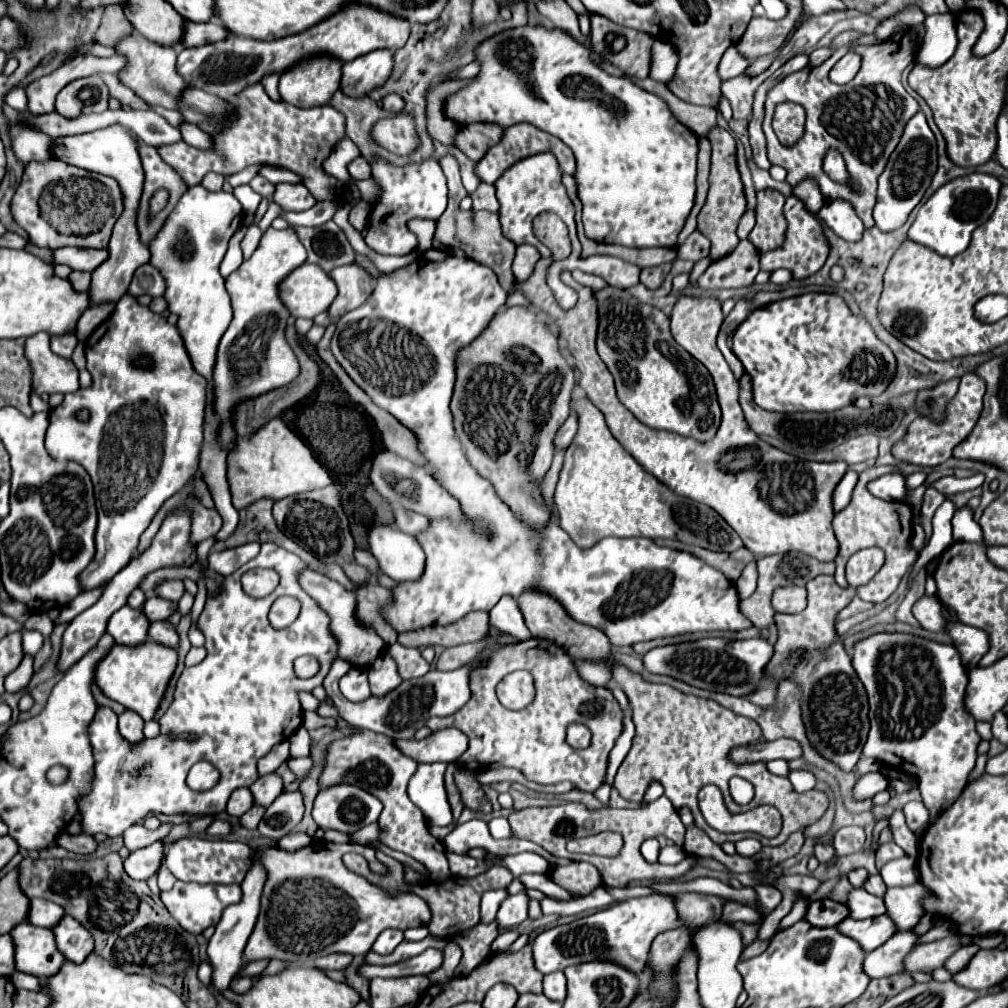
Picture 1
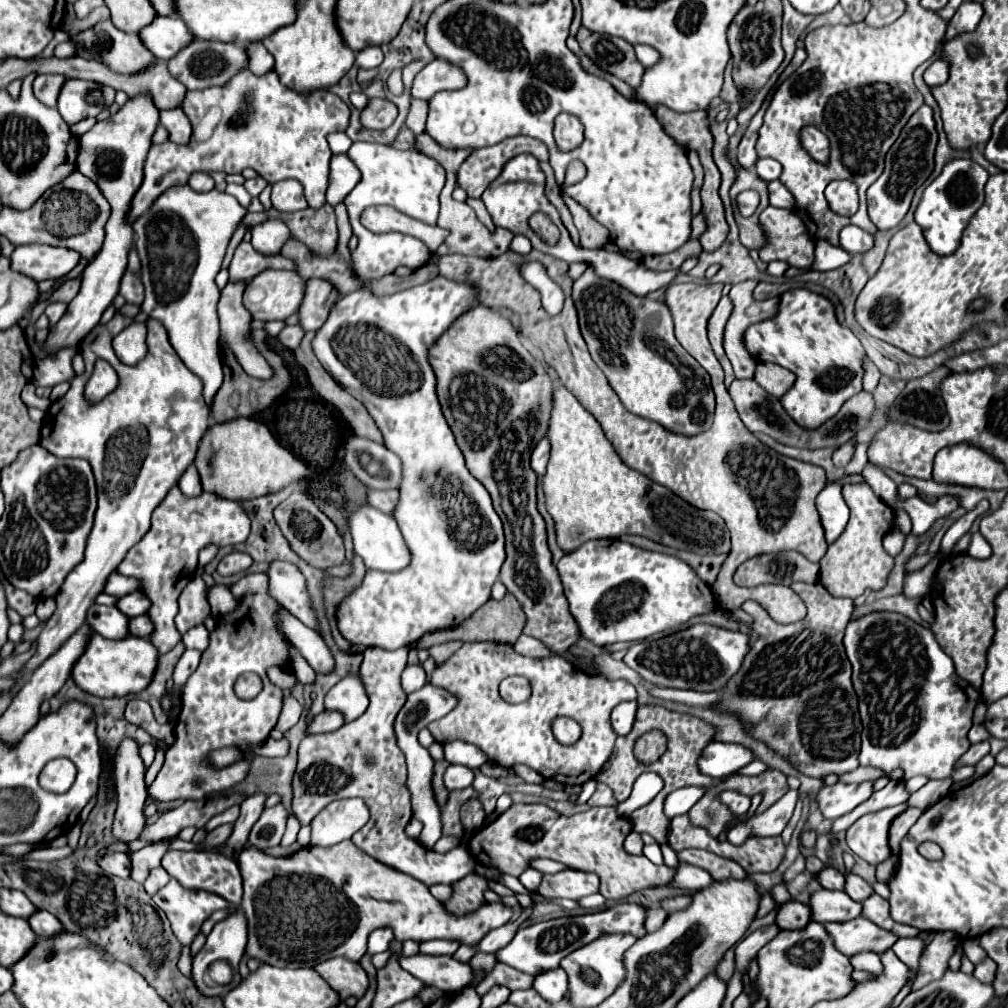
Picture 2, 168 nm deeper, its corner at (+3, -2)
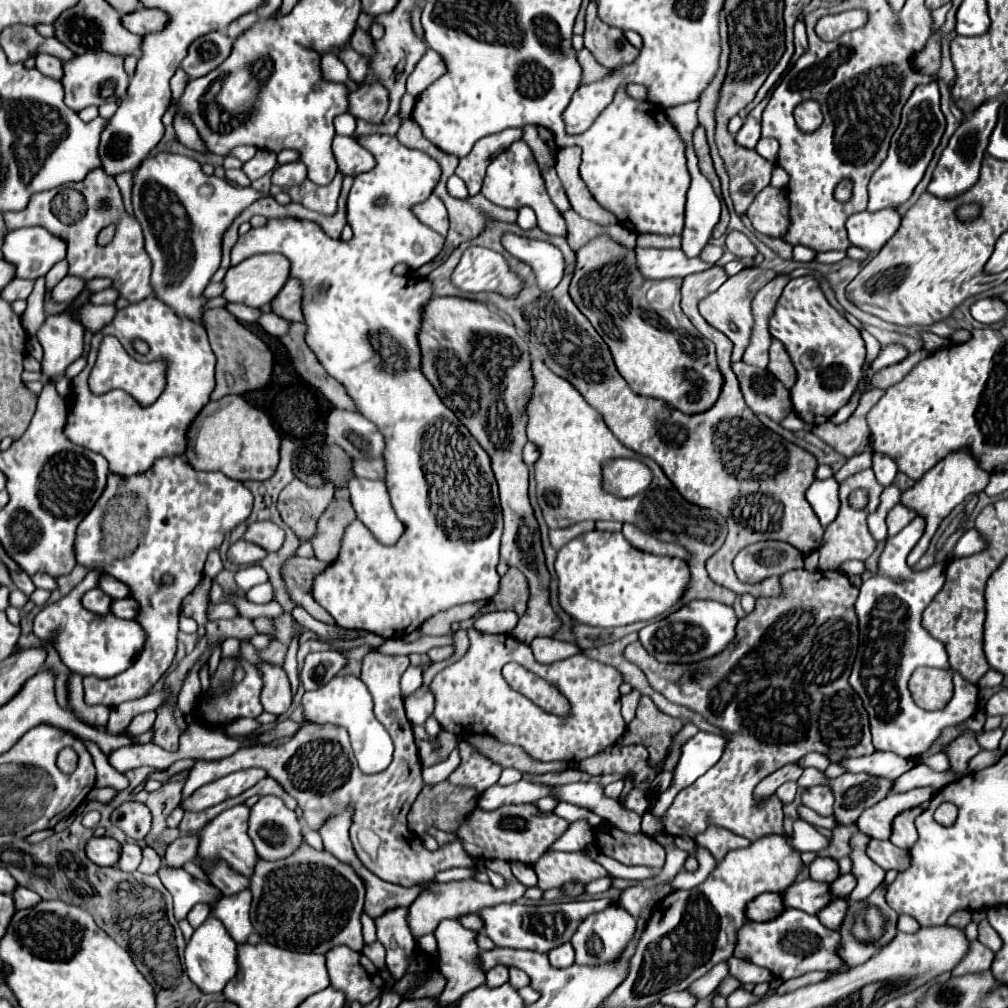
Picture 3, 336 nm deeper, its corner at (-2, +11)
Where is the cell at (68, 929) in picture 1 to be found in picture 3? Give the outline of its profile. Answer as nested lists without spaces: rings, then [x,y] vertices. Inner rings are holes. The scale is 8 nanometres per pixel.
[[[16,886],[14,892],[12,892],[12,898],[14,898],[16,908],[28,908],[28,906],[34,906],[34,902],[42,900],[36,892],[32,892],[32,890],[24,888],[24,886]]]

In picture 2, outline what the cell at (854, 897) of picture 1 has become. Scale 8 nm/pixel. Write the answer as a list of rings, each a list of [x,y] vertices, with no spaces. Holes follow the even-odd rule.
[[[821,889],[817,891],[811,901],[811,919],[819,923],[829,923],[829,921],[851,921],[861,915],[863,905],[859,901],[853,901],[845,891],[829,891]]]

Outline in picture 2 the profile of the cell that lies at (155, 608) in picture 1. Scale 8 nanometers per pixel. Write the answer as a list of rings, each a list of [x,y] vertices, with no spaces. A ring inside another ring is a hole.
[[[135,591],[135,593],[129,593],[125,597],[119,599],[117,603],[119,611],[123,611],[127,617],[139,617],[139,615],[147,615],[149,609],[151,609],[151,599],[141,593],[141,591]]]

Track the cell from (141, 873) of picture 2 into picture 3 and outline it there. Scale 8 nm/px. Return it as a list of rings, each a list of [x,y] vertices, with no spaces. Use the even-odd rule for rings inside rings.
[[[128,842],[120,848],[118,868],[122,872],[134,872],[140,866],[140,860],[142,860],[142,848],[136,842]]]

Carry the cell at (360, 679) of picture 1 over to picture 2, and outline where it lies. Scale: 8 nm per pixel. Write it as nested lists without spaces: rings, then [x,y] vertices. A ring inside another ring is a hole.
[[[359,673],[345,675],[337,685],[331,687],[331,691],[325,697],[325,709],[337,709],[345,715],[345,721],[353,721],[369,705],[369,697],[365,691],[365,685],[359,677]]]

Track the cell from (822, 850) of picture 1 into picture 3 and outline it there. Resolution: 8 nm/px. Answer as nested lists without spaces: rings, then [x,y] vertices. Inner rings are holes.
[[[812,786],[802,792],[802,804],[816,810],[820,816],[834,814],[834,794],[830,786]]]

